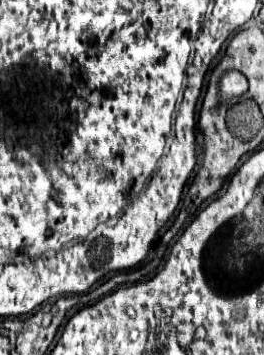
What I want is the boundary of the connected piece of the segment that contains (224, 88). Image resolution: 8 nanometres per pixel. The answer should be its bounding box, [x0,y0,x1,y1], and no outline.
[217,69,247,105]

